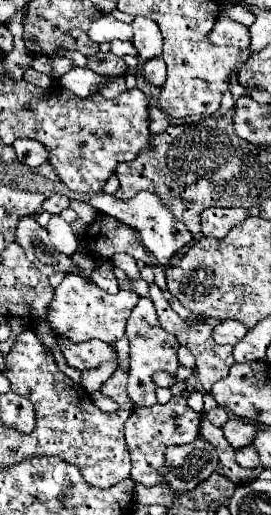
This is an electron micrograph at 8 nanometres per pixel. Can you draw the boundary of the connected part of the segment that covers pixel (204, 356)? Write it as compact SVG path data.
M150 283L150 293L148 293L148 297L152 299L152 303L154 303L154 307L156 307L156 313L158 313L158 319L160 319L162 329L168 331L168 333L172 333L172 335L178 339L180 345L184 345L184 347L188 347L188 349L192 351L192 355L194 355L194 359L196 359L196 363L194 363L194 365L196 365L196 377L198 377L198 381L202 383L204 391L210 393L210 387L212 387L216 381L224 379L226 373L228 373L228 369L234 365L232 345L218 345L218 343L214 343L214 339L212 339L212 327L210 327L208 323L188 325L184 319L180 319L180 317L170 309L166 297L162 295L162 291L160 291L154 283Z

